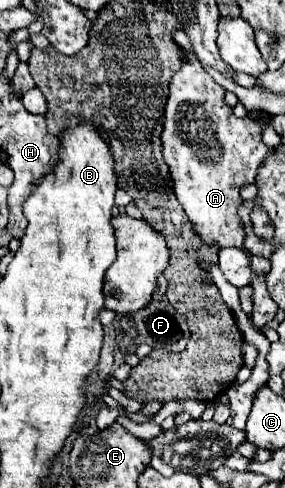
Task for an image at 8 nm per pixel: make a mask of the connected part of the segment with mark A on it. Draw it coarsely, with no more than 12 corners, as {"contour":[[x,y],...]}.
{"contour":[[193,52],[163,124],[173,190],[207,244],[243,248],[239,188],[269,148]]}

